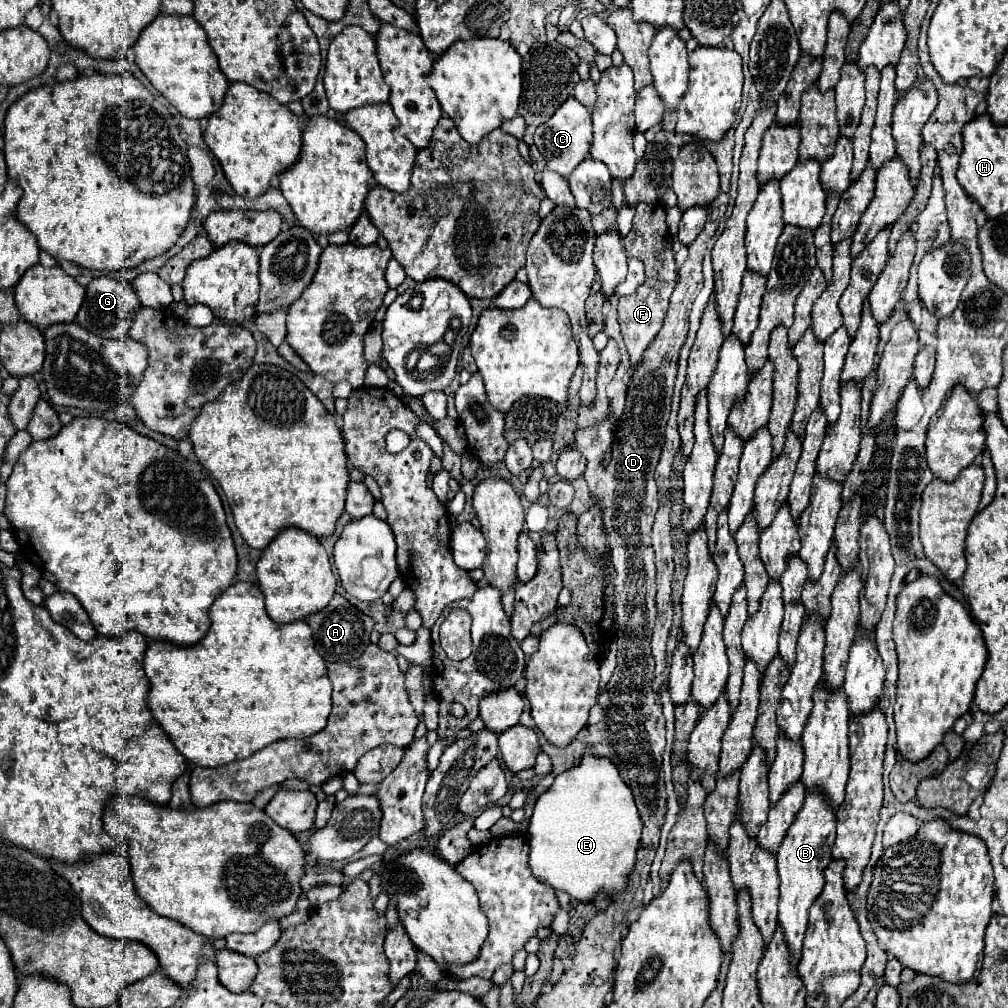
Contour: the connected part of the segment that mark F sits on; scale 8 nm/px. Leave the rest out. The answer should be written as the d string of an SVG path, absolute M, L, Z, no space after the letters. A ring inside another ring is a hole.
M637 202L635 204L635 218L629 234L623 238L623 246L627 256L635 256L645 264L645 282L637 288L635 294L629 298L619 298L619 324L625 346L629 350L633 368L639 366L643 350L663 326L663 318L667 314L671 292L677 284L677 264L671 252L671 236L665 224L665 206L661 202Z

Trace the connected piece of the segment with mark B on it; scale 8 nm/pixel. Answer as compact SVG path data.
M807 792L803 810L797 814L797 820L791 824L787 838L777 854L777 874L779 874L779 926L785 938L785 944L791 954L791 966L797 966L801 960L803 934L809 924L809 908L823 892L825 876L823 870L831 862L831 848L835 842L835 812L825 796L819 792Z

